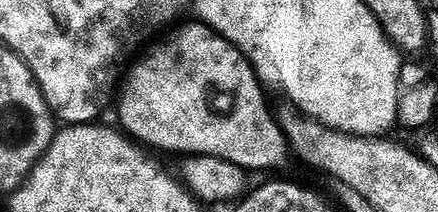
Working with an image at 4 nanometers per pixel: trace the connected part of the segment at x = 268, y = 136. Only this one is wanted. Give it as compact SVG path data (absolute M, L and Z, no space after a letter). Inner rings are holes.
M200 20L192 21L193 22L175 31L168 38L167 42L158 41L157 43L150 45L126 71L119 90L119 99L117 102L117 105L119 104L119 114L124 124L122 124L124 131L131 135L134 139L137 139L138 141L141 141L142 143L145 143L149 146L152 146L151 144L153 144L163 150L185 152L187 153L185 154L187 156L212 156L214 158L222 158L251 172L252 170L273 170L283 165L286 156L289 156L287 151L287 139L285 137L284 131L280 126L280 123L276 120L274 113L273 116L271 113L269 113L267 100L260 86L262 83L255 75L254 69L247 66L249 62L247 57L240 49L234 46L233 43L226 40L226 38L222 35L219 35L213 26Z

